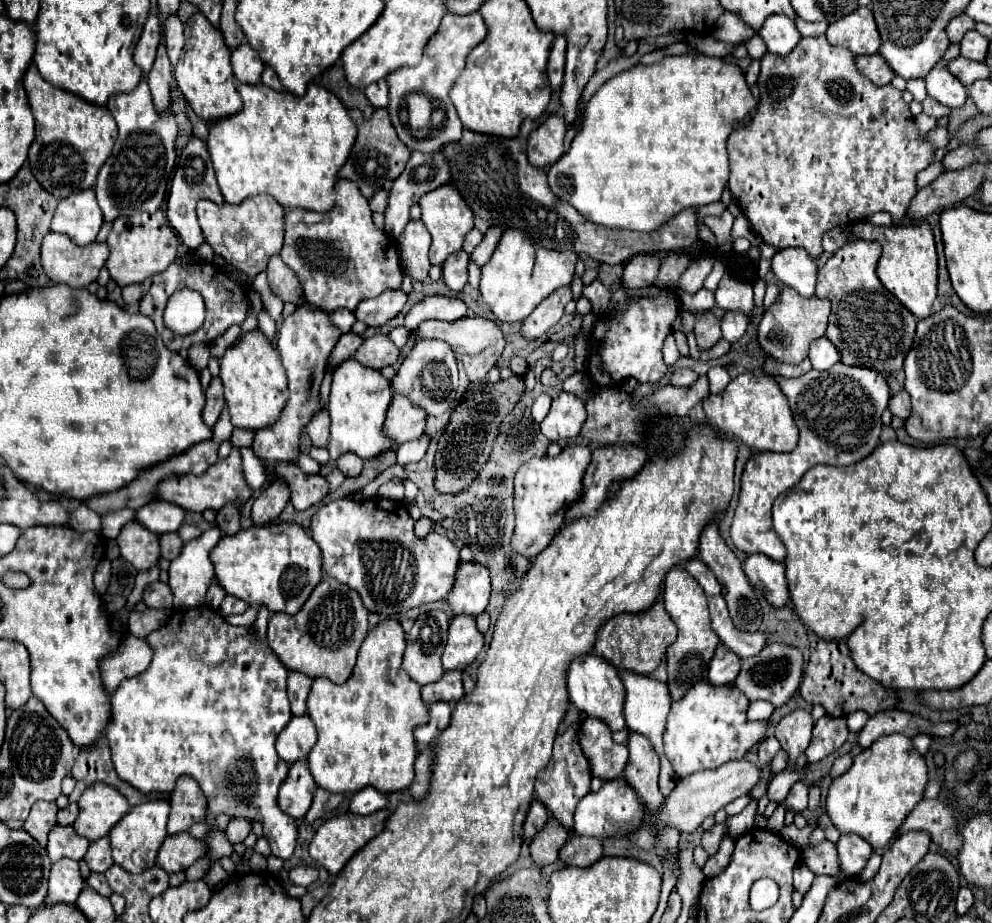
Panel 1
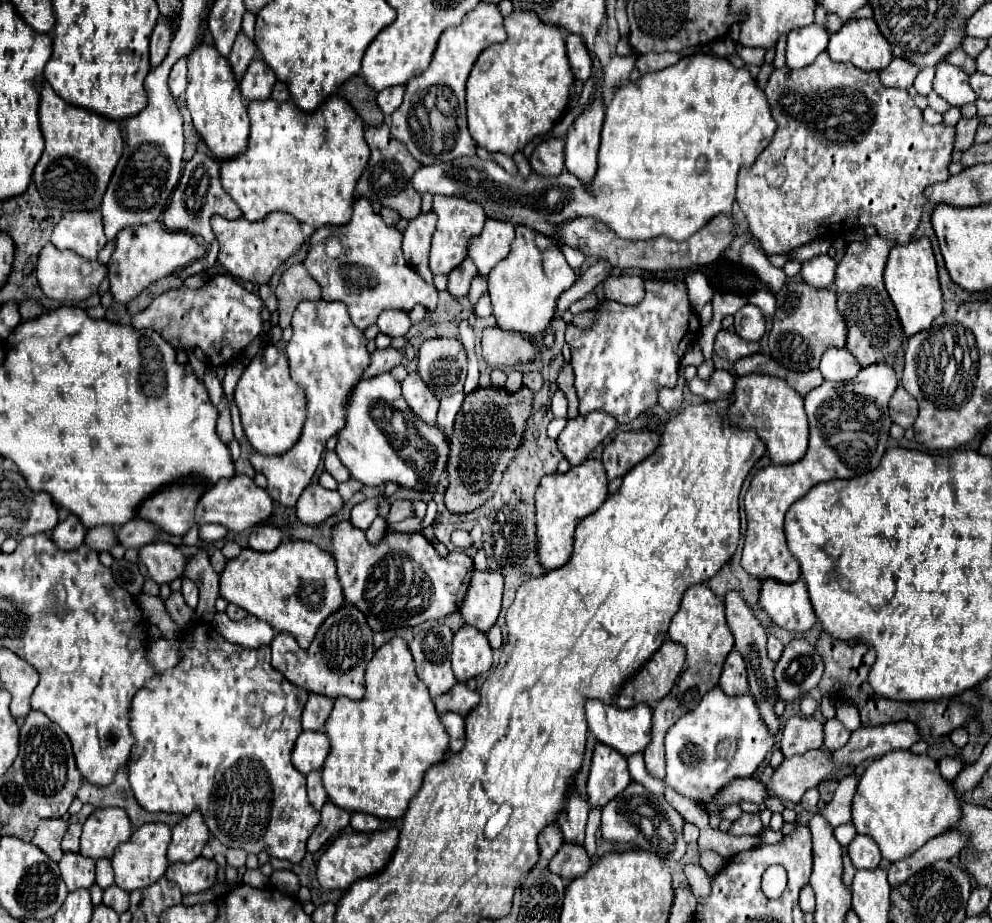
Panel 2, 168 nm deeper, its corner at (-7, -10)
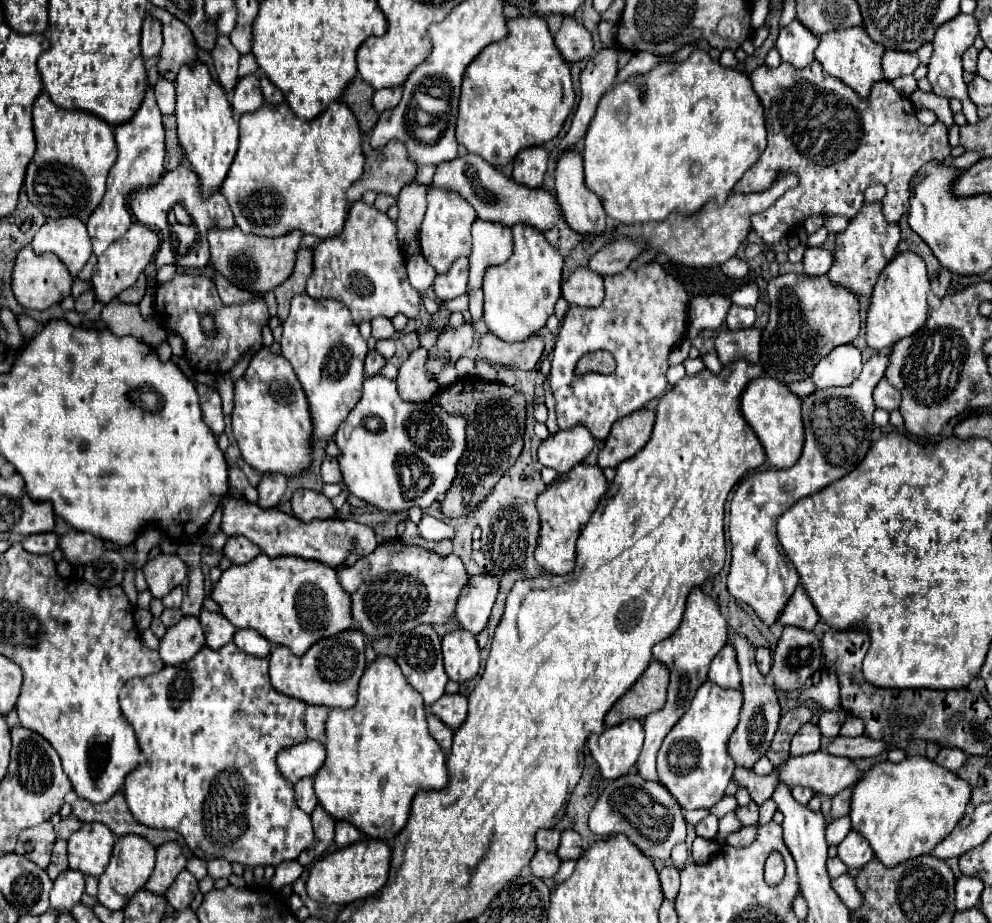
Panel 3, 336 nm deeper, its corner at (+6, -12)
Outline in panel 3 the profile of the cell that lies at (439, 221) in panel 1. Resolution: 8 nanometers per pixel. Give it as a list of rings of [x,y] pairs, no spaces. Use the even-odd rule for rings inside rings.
[[[430,188],[428,190],[428,210],[422,222],[420,230],[420,248],[424,258],[434,266],[438,274],[444,274],[446,268],[458,258],[458,256],[470,256],[472,252],[472,236],[470,236],[470,226],[476,220],[474,208],[458,196],[458,192],[450,190],[440,190],[440,188]]]

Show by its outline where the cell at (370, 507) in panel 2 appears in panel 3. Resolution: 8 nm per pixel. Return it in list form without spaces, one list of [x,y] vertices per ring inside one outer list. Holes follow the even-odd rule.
[[[242,498],[224,500],[222,514],[222,530],[226,536],[246,536],[268,556],[298,556],[304,560],[316,560],[326,566],[338,568],[344,564],[348,554],[356,552],[358,556],[368,556],[378,546],[374,530],[370,526],[352,522],[352,520],[318,520],[318,522],[302,522],[296,516],[284,514],[276,508],[262,510],[256,504],[248,504]]]

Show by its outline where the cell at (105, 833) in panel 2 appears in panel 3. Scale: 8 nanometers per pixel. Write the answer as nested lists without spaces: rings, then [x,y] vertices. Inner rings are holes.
[[[82,824],[68,840],[70,868],[98,878],[110,862],[112,848],[114,834],[106,824]]]

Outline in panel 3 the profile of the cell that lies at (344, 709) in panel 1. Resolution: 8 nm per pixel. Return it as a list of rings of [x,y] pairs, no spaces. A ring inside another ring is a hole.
[[[378,656],[366,668],[366,672],[364,672],[364,676],[360,680],[356,706],[350,708],[350,710],[332,710],[330,716],[328,716],[328,722],[326,722],[326,762],[318,770],[318,774],[314,776],[314,790],[316,790],[316,796],[318,796],[320,804],[322,804],[322,808],[326,808],[326,812],[330,816],[334,816],[336,820],[346,820],[346,822],[354,824],[360,832],[364,832],[366,836],[370,836],[374,840],[392,840],[406,826],[406,820],[408,820],[408,814],[410,814],[410,804],[412,804],[414,794],[418,790],[442,790],[442,788],[446,788],[446,784],[448,784],[446,758],[444,758],[444,752],[438,746],[438,742],[428,732],[428,726],[426,726],[426,708],[424,708],[422,696],[404,680],[404,676],[402,676],[396,660],[392,660],[388,656]]]

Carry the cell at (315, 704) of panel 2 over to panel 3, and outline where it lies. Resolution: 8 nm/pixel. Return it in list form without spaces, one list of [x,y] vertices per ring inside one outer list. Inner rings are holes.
[[[308,706],[306,708],[306,732],[308,732],[308,738],[312,740],[324,740],[324,724],[326,724],[326,718],[330,714],[330,708],[326,706]]]

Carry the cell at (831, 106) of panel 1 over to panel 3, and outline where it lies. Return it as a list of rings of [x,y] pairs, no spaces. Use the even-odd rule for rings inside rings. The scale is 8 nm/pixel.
[[[812,62],[810,66],[806,66],[806,68],[802,68],[802,70],[792,68],[790,64],[780,64],[778,68],[760,66],[760,68],[756,68],[756,70],[750,74],[750,80],[752,80],[754,92],[756,92],[758,98],[762,100],[764,114],[766,114],[766,120],[768,120],[768,124],[770,124],[770,128],[768,128],[768,146],[766,146],[764,154],[760,156],[760,160],[758,160],[758,162],[744,174],[744,178],[736,184],[734,192],[762,192],[762,190],[770,188],[770,184],[774,184],[778,172],[794,172],[794,174],[798,174],[798,178],[800,178],[800,184],[798,184],[796,188],[788,190],[774,206],[770,206],[770,208],[768,208],[766,212],[762,212],[762,214],[752,216],[752,228],[754,228],[754,232],[756,232],[768,246],[778,244],[784,236],[790,234],[792,228],[796,228],[796,226],[802,224],[806,218],[816,216],[816,214],[822,214],[822,216],[840,214],[840,216],[844,216],[844,218],[854,218],[854,216],[858,214],[858,210],[862,208],[862,204],[864,204],[864,190],[866,190],[868,186],[872,186],[872,184],[884,184],[884,186],[886,186],[886,196],[884,196],[884,200],[882,200],[882,210],[884,210],[886,220],[898,222],[900,216],[902,216],[902,214],[906,212],[906,208],[908,208],[908,198],[910,198],[910,192],[912,192],[912,180],[914,180],[916,172],[918,172],[924,164],[928,164],[928,162],[932,162],[932,160],[934,160],[934,162],[944,162],[944,160],[950,156],[950,150],[952,150],[952,148],[950,148],[950,144],[948,144],[948,128],[946,128],[942,122],[934,122],[934,124],[930,124],[930,126],[920,124],[918,118],[916,118],[916,106],[910,102],[910,98],[898,94],[890,82],[880,82],[880,84],[876,84],[876,86],[872,88],[870,98],[864,100],[864,98],[860,98],[860,96],[854,96],[854,92],[850,92],[850,88],[848,88],[844,82],[840,82],[838,78],[828,76],[828,74],[822,70],[822,66],[820,66],[818,62]]]

